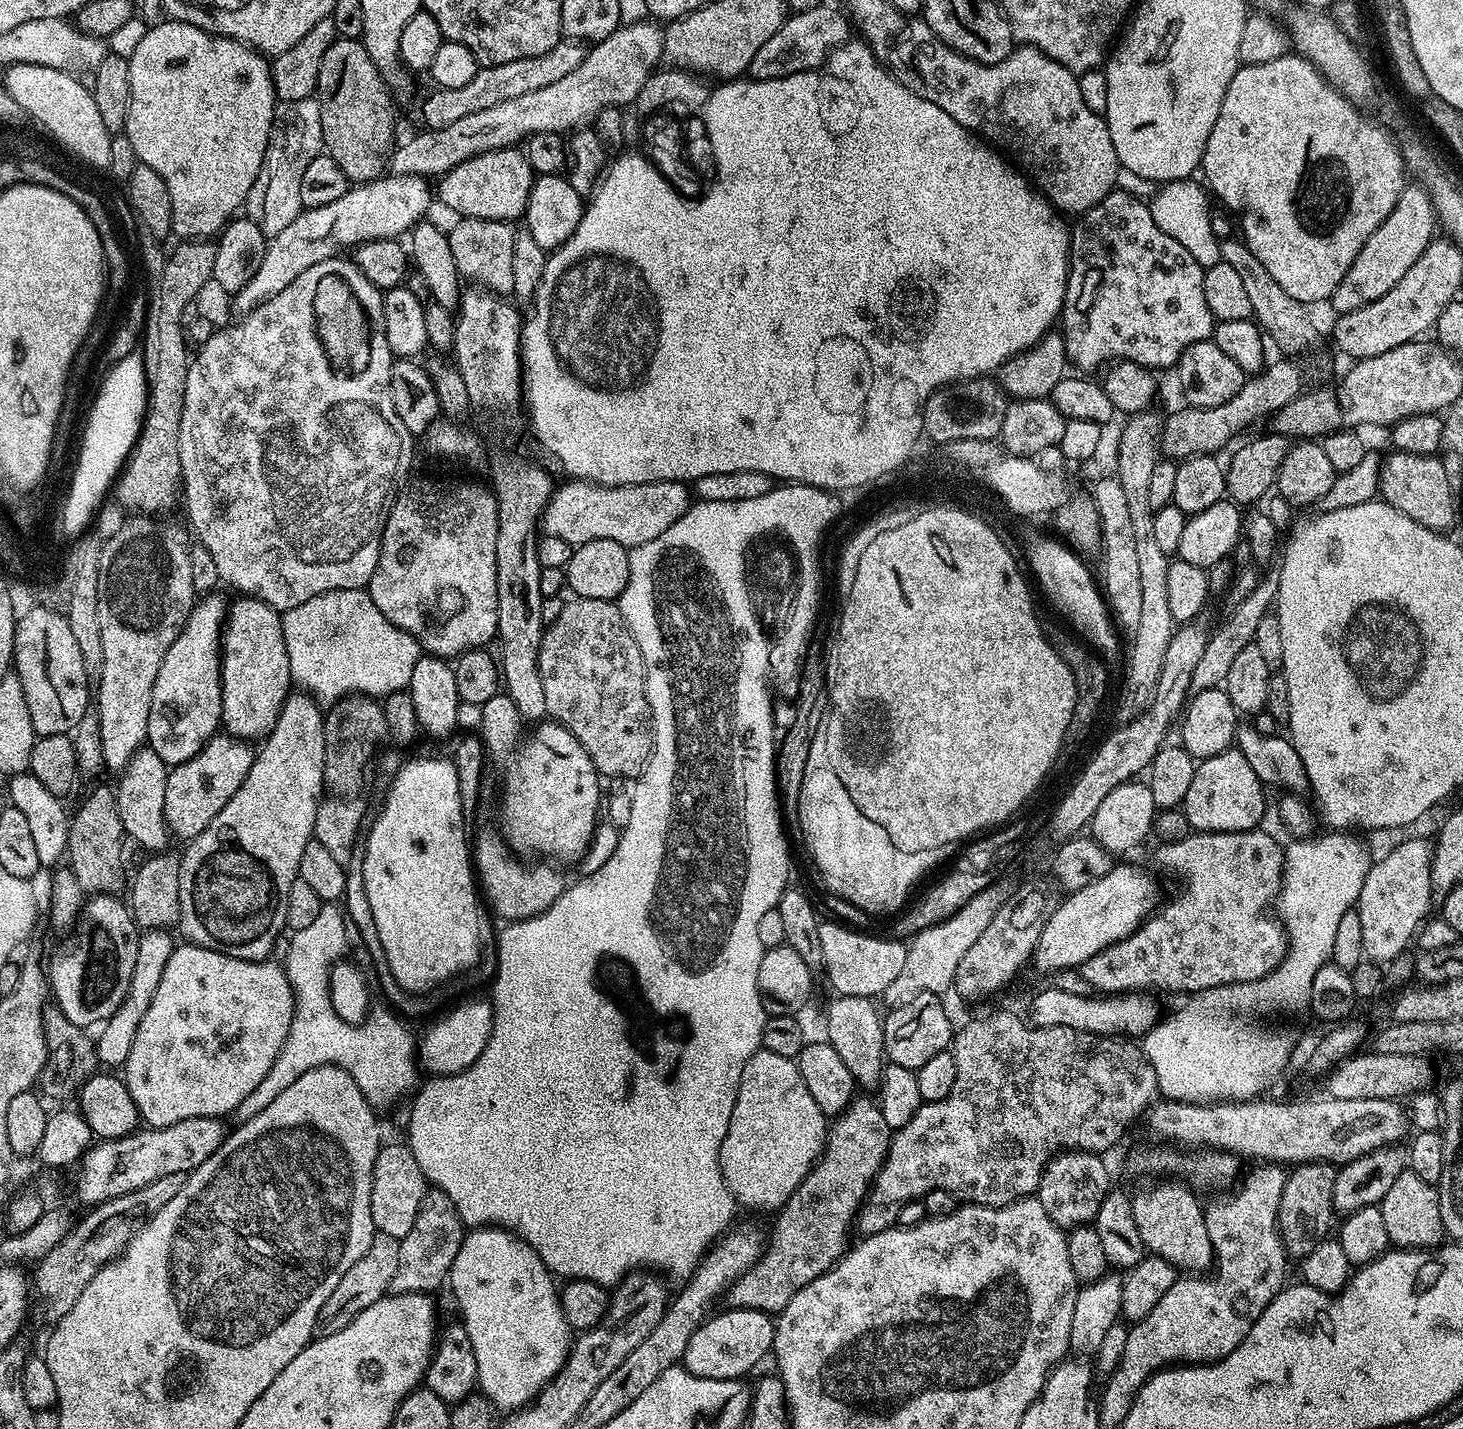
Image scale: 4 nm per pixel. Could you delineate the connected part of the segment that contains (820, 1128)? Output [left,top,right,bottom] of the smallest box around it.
[720,1047,829,1212]

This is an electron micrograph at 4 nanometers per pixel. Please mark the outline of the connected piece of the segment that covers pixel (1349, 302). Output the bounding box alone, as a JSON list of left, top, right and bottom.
[1330,186,1438,313]

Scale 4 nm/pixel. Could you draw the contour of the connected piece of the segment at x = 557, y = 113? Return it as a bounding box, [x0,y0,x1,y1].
[390,23,664,178]

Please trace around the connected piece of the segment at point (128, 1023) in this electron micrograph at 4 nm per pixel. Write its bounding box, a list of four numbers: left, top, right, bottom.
[95,928,174,1066]

